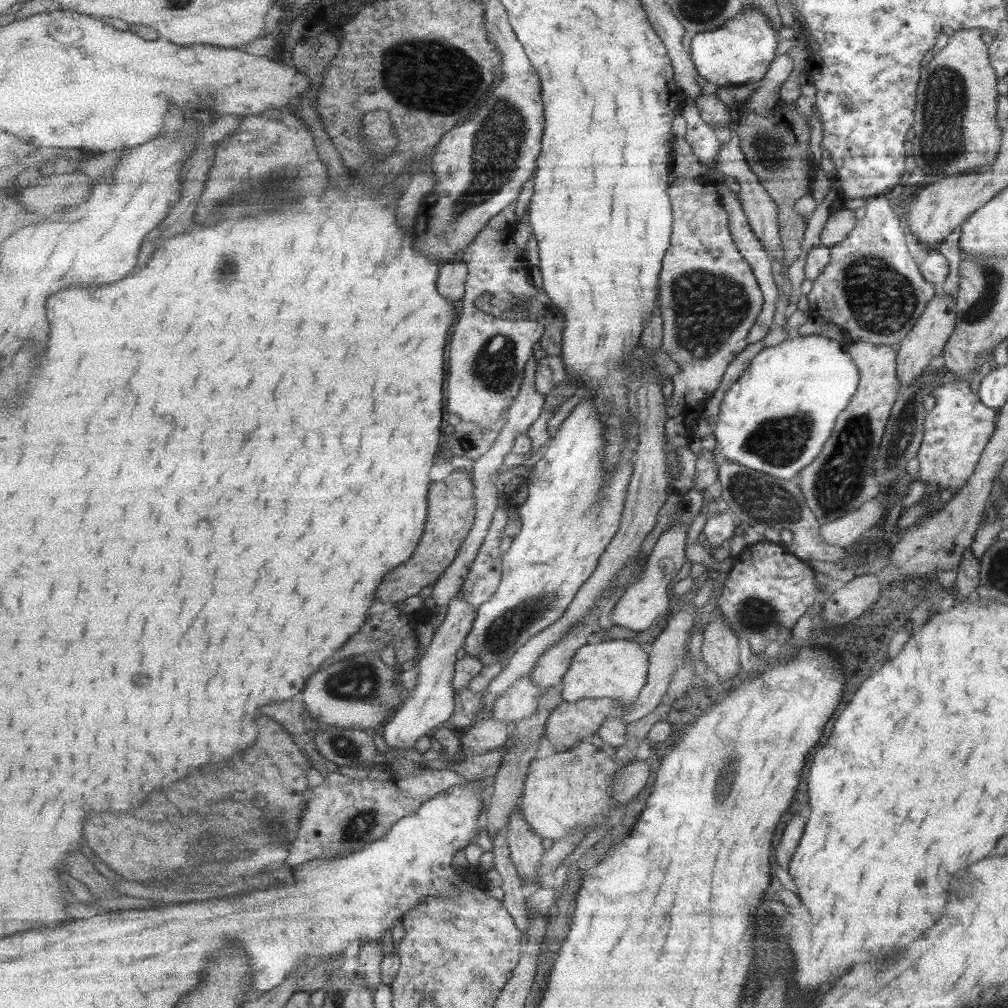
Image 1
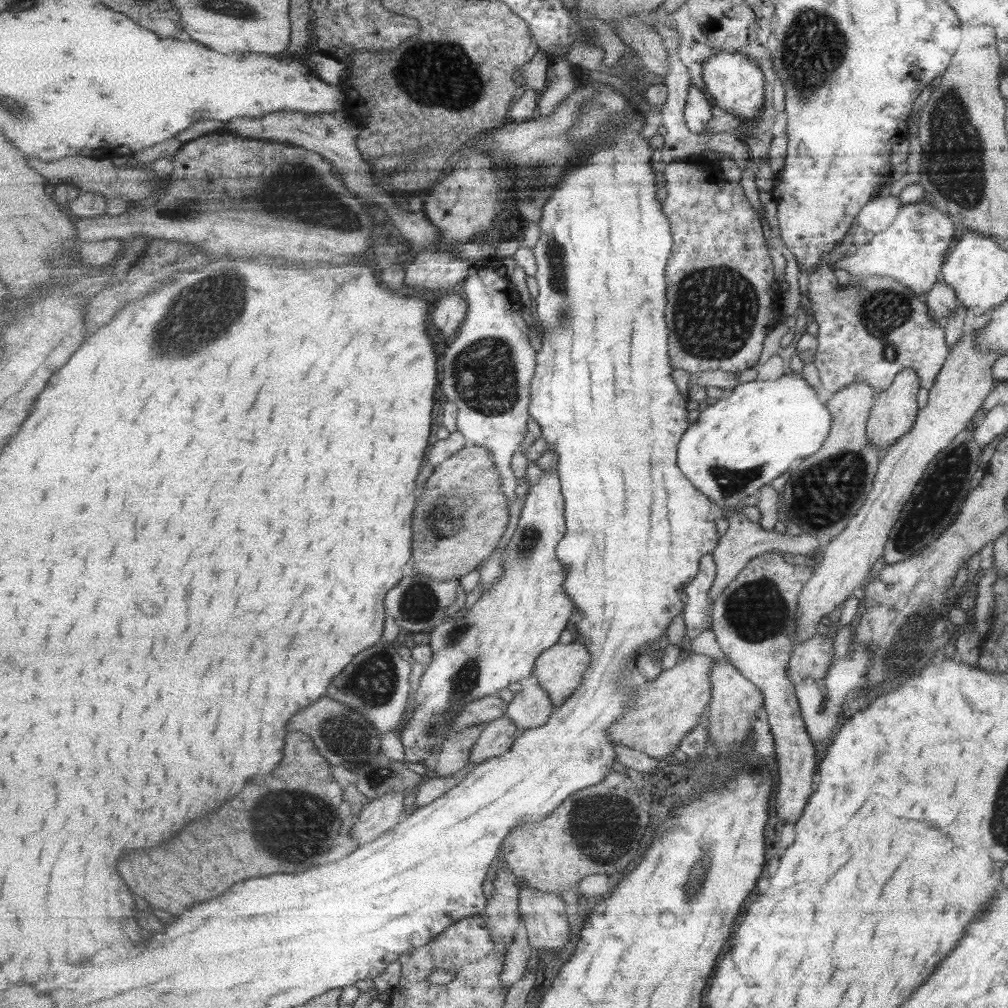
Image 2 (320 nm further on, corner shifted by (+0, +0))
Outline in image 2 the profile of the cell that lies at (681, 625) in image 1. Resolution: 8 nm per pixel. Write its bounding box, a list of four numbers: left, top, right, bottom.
[709,513,819,606]

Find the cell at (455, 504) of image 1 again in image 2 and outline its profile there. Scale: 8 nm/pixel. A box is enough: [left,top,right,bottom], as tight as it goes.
[412,444,509,582]

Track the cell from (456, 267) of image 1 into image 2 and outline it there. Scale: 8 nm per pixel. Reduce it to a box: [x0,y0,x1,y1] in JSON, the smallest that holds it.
[431,292,468,343]

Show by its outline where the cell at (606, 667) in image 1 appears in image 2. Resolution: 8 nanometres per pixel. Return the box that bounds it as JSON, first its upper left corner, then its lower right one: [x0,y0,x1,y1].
[534,643,592,707]

